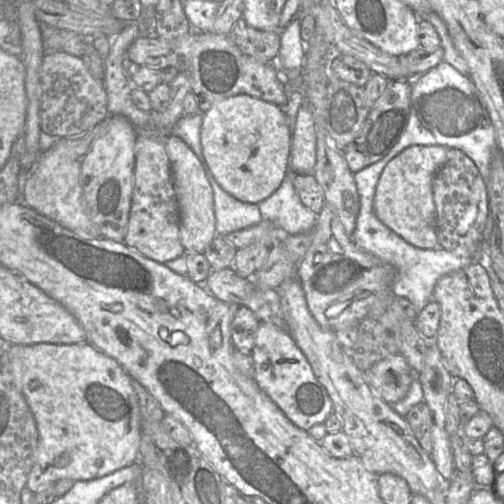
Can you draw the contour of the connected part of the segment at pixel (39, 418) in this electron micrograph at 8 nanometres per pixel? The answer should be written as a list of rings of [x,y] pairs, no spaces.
[[[88,342],[9,345],[10,371],[36,421],[38,444],[26,487],[34,494],[62,479],[88,481],[139,462],[141,412],[132,379],[113,358]]]

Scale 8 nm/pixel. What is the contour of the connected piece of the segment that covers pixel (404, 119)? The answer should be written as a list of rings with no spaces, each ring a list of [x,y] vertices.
[[[390,81],[384,93],[372,106],[358,136],[341,151],[353,173],[381,160],[398,142],[408,122],[410,98],[409,81]]]

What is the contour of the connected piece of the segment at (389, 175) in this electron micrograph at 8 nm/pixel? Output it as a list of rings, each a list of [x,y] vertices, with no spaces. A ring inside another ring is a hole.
[[[412,145],[405,148],[385,166],[376,186],[373,203],[376,216],[418,248],[433,249],[439,246],[432,182],[438,169],[445,163],[449,149],[442,145]]]

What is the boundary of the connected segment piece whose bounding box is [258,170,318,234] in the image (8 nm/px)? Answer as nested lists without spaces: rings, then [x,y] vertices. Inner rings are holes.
[[[289,170],[279,188],[258,203],[263,220],[275,224],[284,234],[313,231],[318,213],[305,206],[293,184],[294,172]]]

